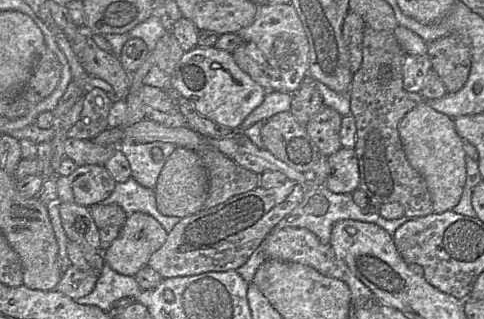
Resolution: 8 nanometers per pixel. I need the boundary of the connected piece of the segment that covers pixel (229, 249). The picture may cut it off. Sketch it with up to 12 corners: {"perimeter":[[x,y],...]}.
{"perimeter":[[287,180],[182,218],[147,266],[236,270],[301,203]]}

